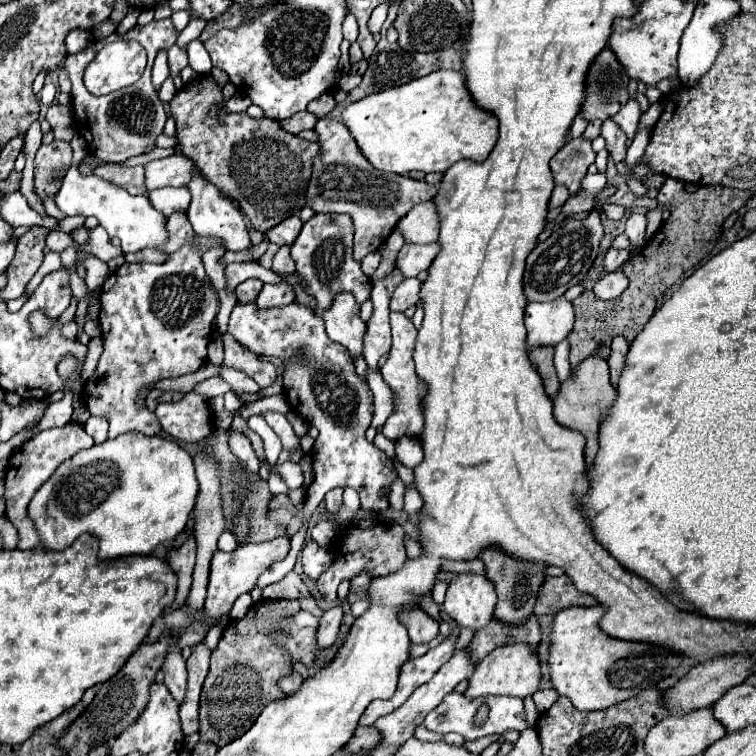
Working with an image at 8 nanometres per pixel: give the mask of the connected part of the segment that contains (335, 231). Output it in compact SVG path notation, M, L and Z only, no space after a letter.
M315 214L303 224L297 240L291 244L291 258L297 264L301 288L305 294L315 298L315 314L331 308L339 292L351 292L359 304L369 300L371 278L367 278L359 262L351 256L353 246L353 222L347 214Z

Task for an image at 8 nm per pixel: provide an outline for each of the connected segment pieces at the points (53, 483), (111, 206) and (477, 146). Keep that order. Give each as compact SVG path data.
M127 432L81 450L73 458L65 460L33 496L29 504L29 518L41 534L41 544L49 550L65 550L79 534L91 532L101 540L101 560L129 554L151 554L161 542L171 542L185 530L197 492L199 484L195 478L193 458L185 448L171 438Z
M76 163L67 170L63 186L55 196L55 204L65 216L95 216L107 230L109 238L119 238L125 254L139 252L143 248L159 248L169 240L169 232L165 228L167 218L163 216L163 212L153 208L147 196L133 196L95 174L81 176L77 172Z
M455 70L431 72L429 76L411 80L399 88L387 88L379 94L371 94L359 102L353 102L343 110L343 120L365 158L377 170L393 174L405 174L411 170L421 170L425 174L445 172L461 158L481 162L489 156L497 142L497 118L493 118L493 112L489 114L475 104L467 90L463 74Z

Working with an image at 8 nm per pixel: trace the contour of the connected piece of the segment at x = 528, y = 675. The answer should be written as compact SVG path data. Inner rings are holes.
M505 644L501 648L495 648L489 656L485 656L477 668L475 674L469 678L469 688L465 690L467 698L479 698L479 696L487 696L487 694L505 694L505 696L531 696L533 692L539 690L541 684L541 662L537 652L525 644Z

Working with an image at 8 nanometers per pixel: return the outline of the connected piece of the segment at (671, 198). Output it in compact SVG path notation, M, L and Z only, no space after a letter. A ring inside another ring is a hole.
M667 178L659 190L657 200L661 206L671 206L671 216L653 234L643 252L623 266L625 276L629 278L627 290L619 298L605 302L599 300L591 290L585 290L577 300L571 302L575 310L575 326L567 340L571 346L569 362L573 366L573 372L587 356L603 356L603 360L607 360L615 336L623 336L629 344L635 340L635 336L659 308L663 296L669 294L673 284L679 282L679 278L683 278L687 272L691 274L701 264L701 260L711 254L721 236L725 218L731 212L739 210L751 194L751 190L741 192L721 186L699 186L695 194L687 194L681 180Z

